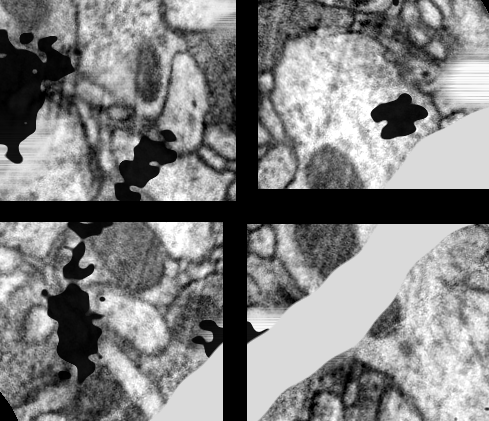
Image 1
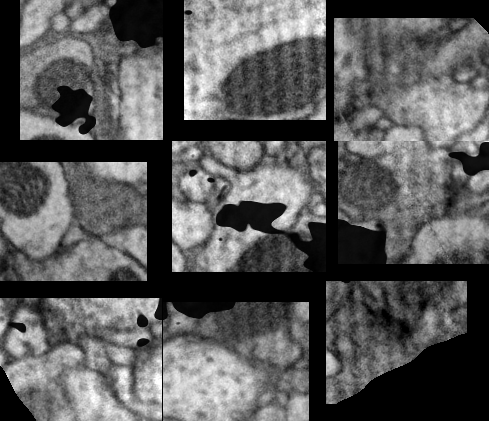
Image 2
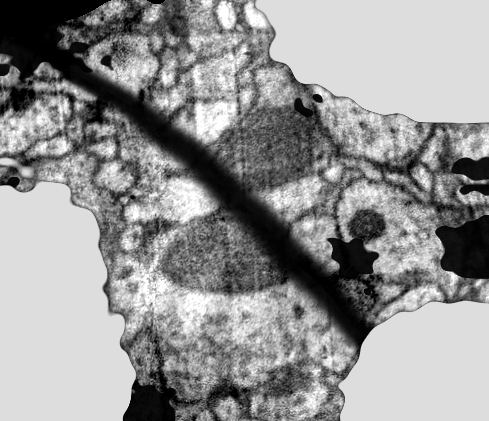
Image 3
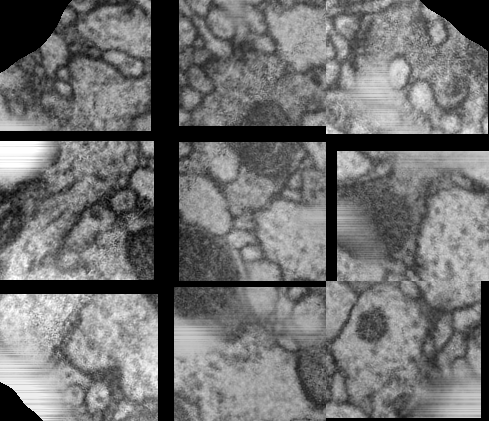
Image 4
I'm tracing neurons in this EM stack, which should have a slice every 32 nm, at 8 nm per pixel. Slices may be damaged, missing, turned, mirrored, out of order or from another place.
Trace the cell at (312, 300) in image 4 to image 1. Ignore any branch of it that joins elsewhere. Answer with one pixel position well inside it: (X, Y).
(224, 138)

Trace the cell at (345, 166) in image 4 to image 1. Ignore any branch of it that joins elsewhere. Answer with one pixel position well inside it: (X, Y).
(137, 322)

